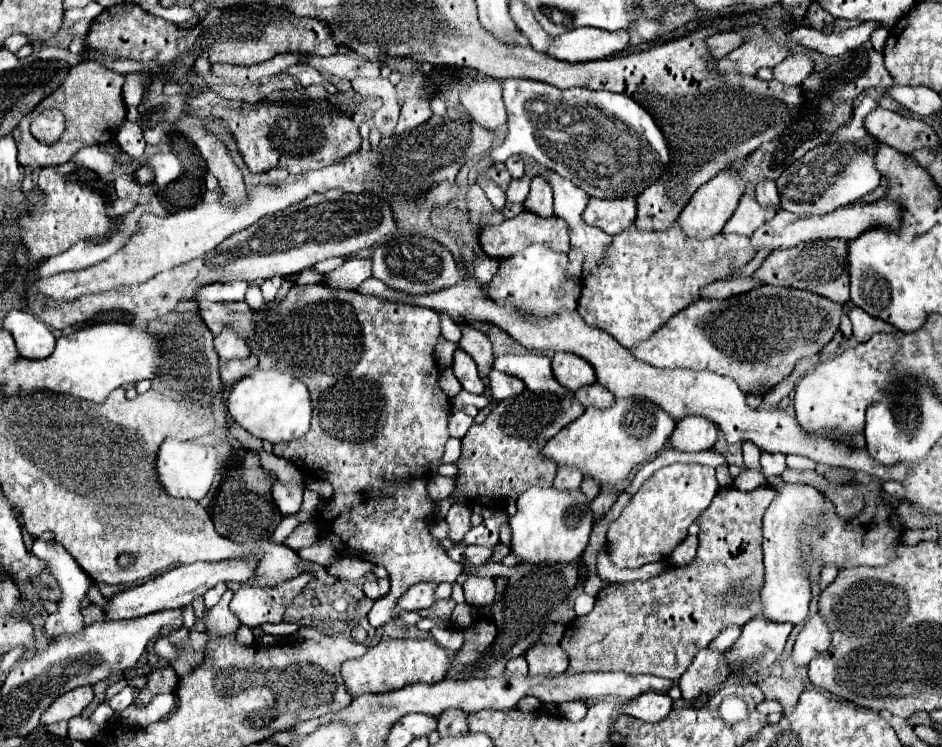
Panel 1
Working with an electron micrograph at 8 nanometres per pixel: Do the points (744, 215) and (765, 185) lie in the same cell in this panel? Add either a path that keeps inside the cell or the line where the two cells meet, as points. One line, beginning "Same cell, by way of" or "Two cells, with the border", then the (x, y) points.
Two cells, with the border (755, 195), (757, 202), (761, 206), (774, 208), (776, 211)

